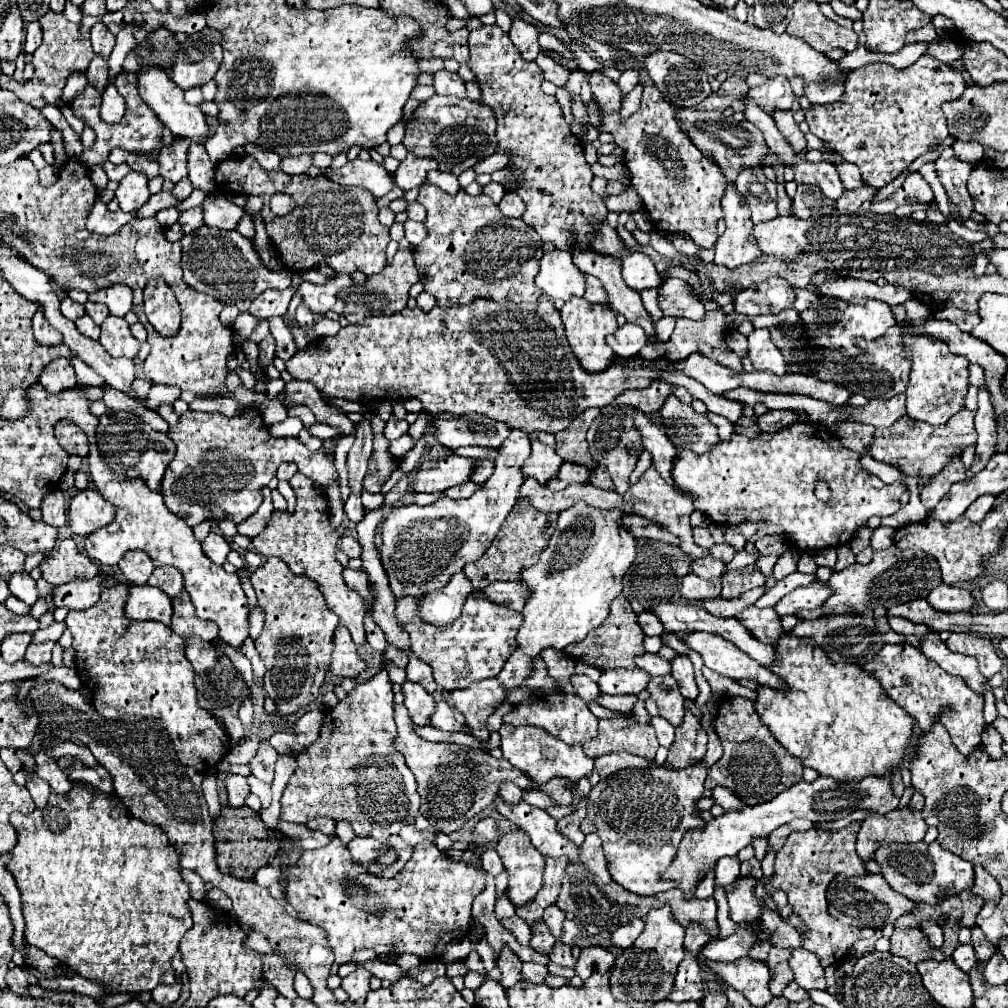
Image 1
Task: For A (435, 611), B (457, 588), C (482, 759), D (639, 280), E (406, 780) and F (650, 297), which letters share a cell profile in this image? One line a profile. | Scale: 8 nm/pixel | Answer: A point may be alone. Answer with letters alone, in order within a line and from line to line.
A B
C
D
E
F

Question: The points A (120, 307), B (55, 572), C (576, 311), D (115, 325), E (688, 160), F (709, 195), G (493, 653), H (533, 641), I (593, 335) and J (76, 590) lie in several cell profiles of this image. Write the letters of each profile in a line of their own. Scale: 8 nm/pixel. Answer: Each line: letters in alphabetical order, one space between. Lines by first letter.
A
B
C I
D
E F
G
H
J

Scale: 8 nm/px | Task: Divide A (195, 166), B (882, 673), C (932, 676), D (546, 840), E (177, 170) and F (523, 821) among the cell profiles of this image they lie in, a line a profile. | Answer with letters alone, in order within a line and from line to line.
A
B C
D F
E

